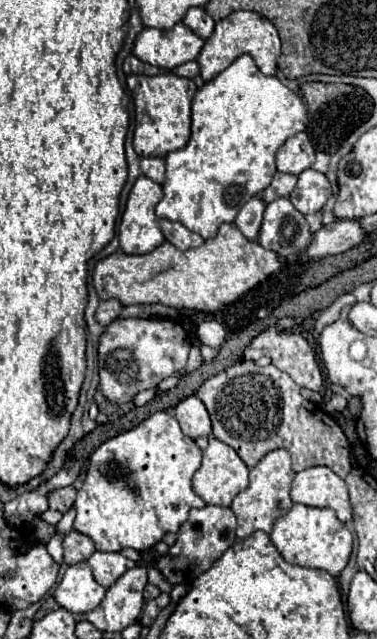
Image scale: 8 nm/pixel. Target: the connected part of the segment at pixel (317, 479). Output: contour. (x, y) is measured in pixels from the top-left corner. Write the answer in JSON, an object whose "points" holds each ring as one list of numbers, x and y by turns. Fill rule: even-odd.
{"points":[[310,467,296,473,290,497,294,503,310,507,330,507,344,523,352,519,346,483,328,467]]}

